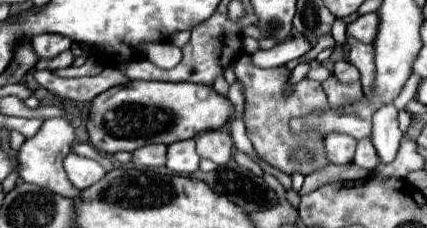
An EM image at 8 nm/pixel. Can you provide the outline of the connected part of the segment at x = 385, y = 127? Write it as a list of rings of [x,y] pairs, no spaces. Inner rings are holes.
[[[384,105],[374,113],[374,127],[372,127],[372,145],[376,147],[380,165],[392,163],[398,147],[400,147],[400,139],[402,139],[402,131],[398,129],[398,109],[394,105]]]

